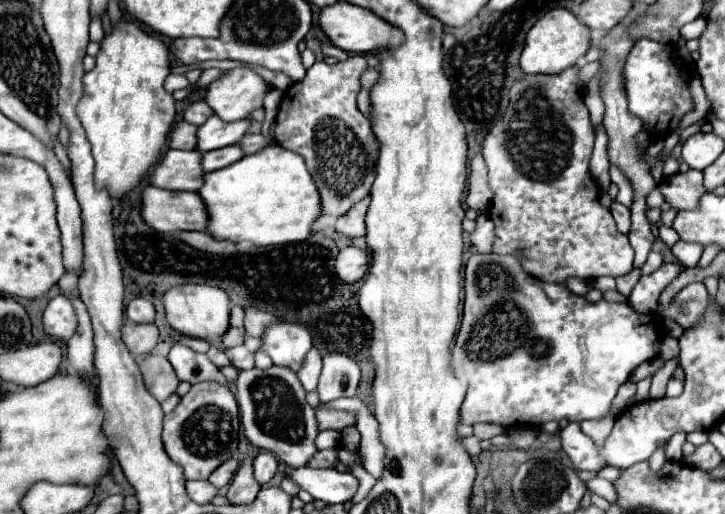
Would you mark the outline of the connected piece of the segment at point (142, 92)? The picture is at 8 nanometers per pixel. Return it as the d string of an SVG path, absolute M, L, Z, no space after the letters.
M122 20L112 34L104 36L96 68L82 78L84 96L76 112L92 144L96 188L106 190L112 202L120 202L140 184L166 146L176 116L174 98L164 90L168 74L168 48L136 24Z

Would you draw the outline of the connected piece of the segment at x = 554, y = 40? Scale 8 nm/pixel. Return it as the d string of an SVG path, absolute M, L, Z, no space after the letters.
M554 8L544 14L528 32L520 66L526 74L558 74L566 68L576 66L576 62L590 48L590 28L580 24L576 16L564 8Z

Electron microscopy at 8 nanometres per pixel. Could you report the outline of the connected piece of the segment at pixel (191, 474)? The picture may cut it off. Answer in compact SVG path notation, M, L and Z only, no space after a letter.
M200 382L190 388L190 392L178 402L178 406L164 416L164 432L162 440L166 442L168 456L184 468L184 476L188 480L208 480L208 476L226 460L238 454L238 432L240 432L240 418L238 418L238 404L234 394L226 384L218 382Z

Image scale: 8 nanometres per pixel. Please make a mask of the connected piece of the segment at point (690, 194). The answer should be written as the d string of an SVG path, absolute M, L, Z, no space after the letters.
M688 170L684 174L678 172L660 182L660 192L664 200L676 210L696 208L700 196L706 192L702 184L702 172L700 170Z

